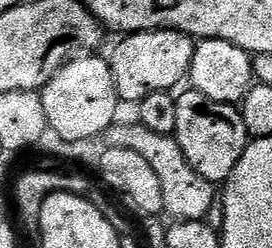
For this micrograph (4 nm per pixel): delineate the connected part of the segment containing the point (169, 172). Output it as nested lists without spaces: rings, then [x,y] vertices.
[[[140,123],[131,124],[131,128],[115,126],[110,129],[109,147],[136,150],[136,154],[140,154],[152,166],[152,171],[160,178],[167,217],[174,216],[170,218],[175,221],[206,220],[209,212],[213,208],[215,211],[216,208],[216,185],[208,182],[208,178],[200,178],[200,174],[196,174],[196,170],[192,170],[192,166],[188,166],[188,158],[184,158],[184,150],[180,150],[178,141],[173,136],[152,134],[152,130],[148,130]]]

